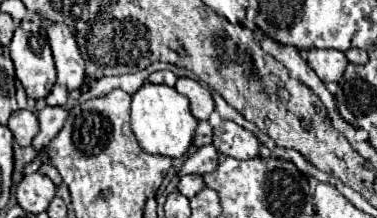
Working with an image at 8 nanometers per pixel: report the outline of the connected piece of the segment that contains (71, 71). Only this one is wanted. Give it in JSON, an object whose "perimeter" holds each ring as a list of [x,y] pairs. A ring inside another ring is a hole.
{"perimeter":[[[45,22],[45,28],[57,66],[57,82],[43,102],[47,106],[65,106],[69,92],[81,88],[85,80],[85,62],[77,50],[75,32],[69,30],[69,26]]]}

